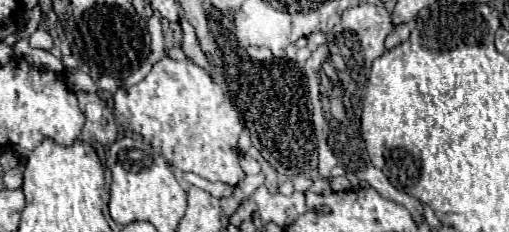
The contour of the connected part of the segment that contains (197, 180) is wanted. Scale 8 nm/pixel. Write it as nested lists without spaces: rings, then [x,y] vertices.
[[[184,173],[184,179],[186,179],[190,185],[196,185],[196,187],[208,191],[212,197],[218,195],[218,199],[222,199],[222,197],[232,195],[232,187],[230,187],[230,185],[224,185],[224,183],[210,183],[210,181],[206,181],[206,179],[194,175],[194,173]]]

